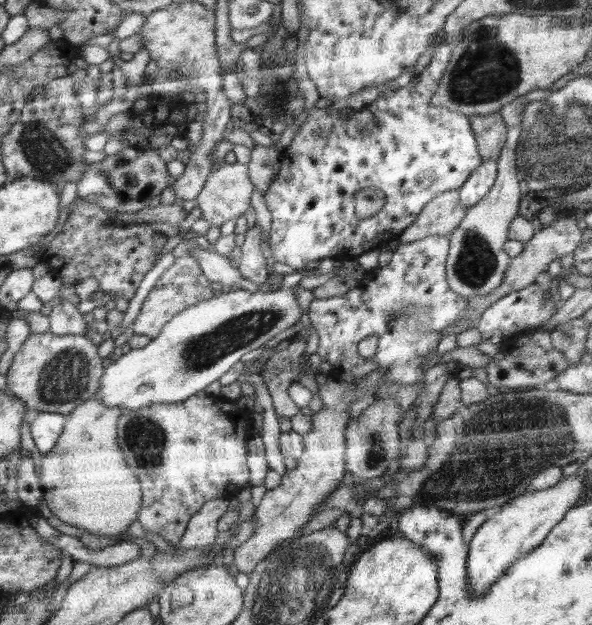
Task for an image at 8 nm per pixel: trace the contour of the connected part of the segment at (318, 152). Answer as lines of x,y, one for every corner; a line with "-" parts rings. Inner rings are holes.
441,41
430,63
417,75
417,79
396,90
383,90
371,104
359,110
352,109
345,120
342,120
339,110
327,112
326,108
315,107
308,110
306,121
290,145
281,150
278,174
264,194
266,206
272,214
269,235
271,262
279,261
289,270
299,271
311,261
352,261
352,257
360,255
358,264
370,272
378,265
380,252
375,250
380,245
386,246
386,241
403,234
438,194
459,190
464,185
483,160
468,116
431,104
440,78
452,57
452,47
452,43
-
368,187
380,189
386,195
386,203
376,215
359,220
355,215
353,198

